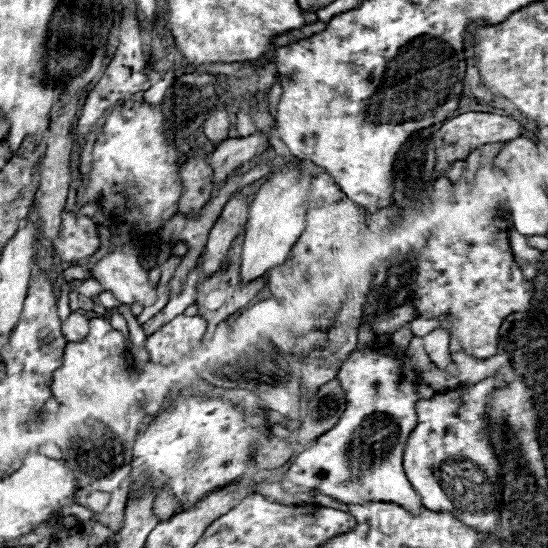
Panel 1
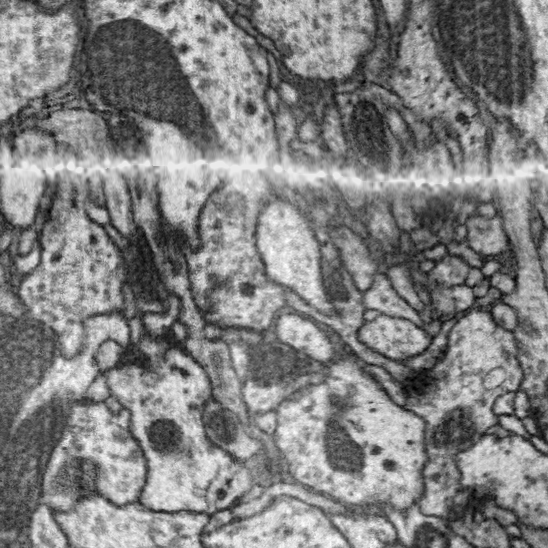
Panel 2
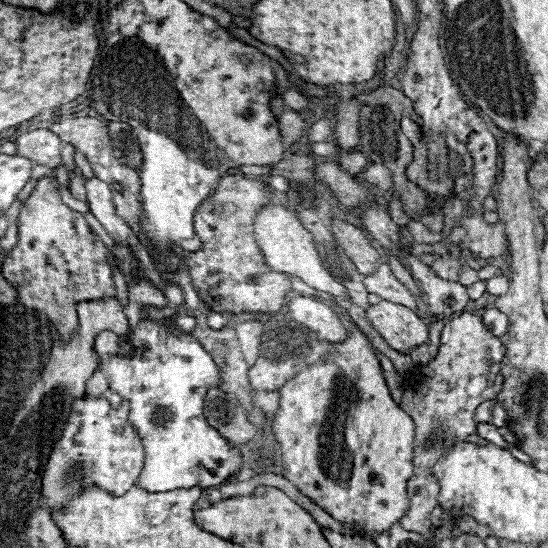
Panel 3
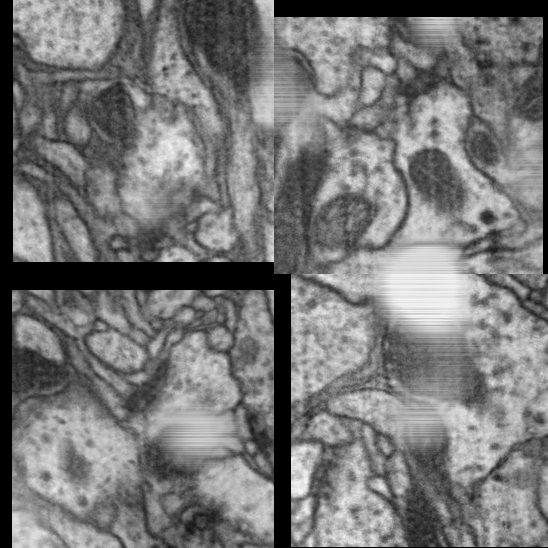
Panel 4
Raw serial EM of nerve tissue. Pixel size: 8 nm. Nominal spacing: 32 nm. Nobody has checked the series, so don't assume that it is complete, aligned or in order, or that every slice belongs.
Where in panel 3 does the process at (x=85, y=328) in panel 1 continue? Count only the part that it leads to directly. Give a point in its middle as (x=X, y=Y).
(x=498, y=324)

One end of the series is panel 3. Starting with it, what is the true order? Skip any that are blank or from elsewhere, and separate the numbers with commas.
3, 2, 4, 1

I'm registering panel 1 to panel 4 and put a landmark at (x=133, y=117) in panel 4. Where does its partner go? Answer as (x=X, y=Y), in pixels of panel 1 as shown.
(x=161, y=113)

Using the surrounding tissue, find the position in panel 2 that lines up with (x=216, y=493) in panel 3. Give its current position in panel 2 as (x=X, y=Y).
(x=225, y=515)

